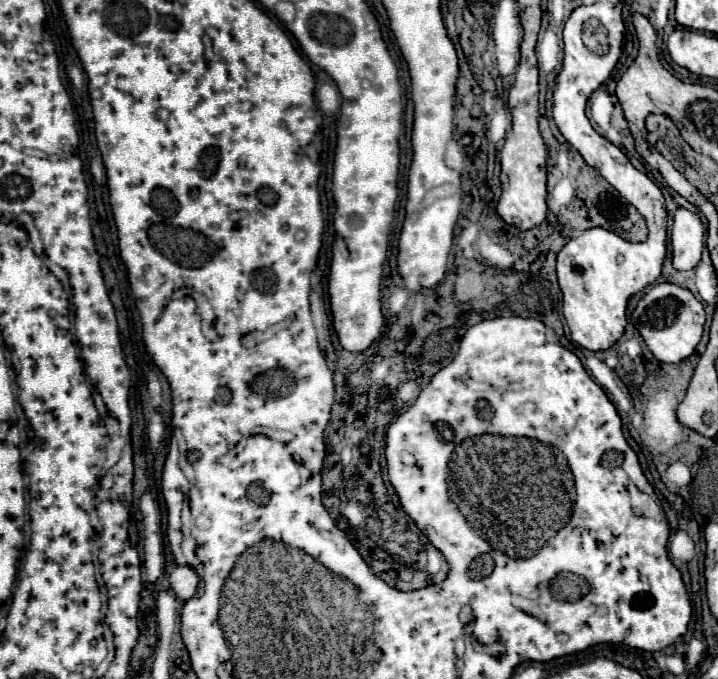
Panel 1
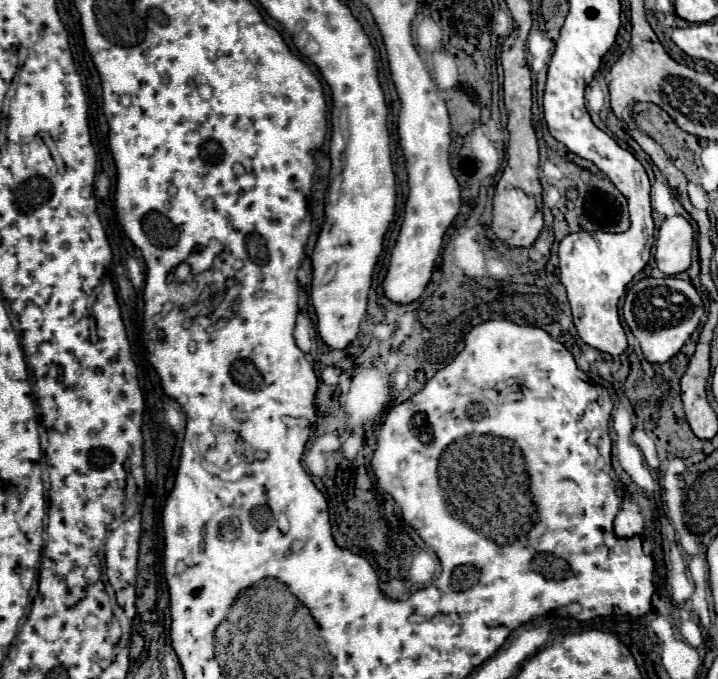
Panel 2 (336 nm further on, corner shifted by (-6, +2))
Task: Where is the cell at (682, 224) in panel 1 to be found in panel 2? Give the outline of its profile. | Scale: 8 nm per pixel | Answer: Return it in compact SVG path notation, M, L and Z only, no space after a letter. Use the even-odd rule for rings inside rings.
M683 216L665 218L655 242L655 264L667 274L675 276L691 266L693 228Z

